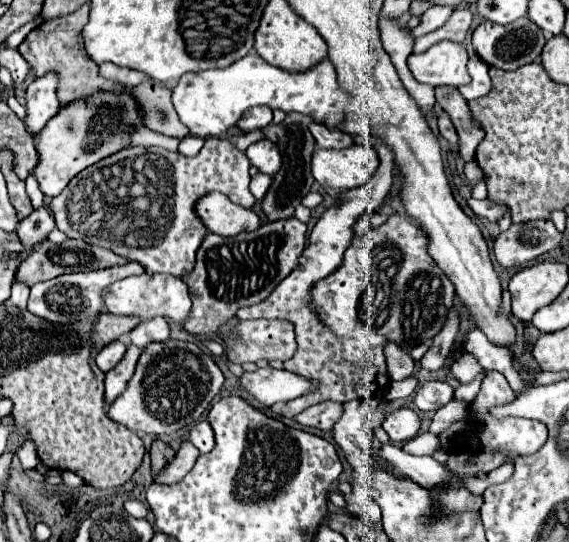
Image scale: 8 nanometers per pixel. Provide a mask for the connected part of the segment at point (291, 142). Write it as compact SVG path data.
M288 113L286 119L280 125L270 123L268 127L262 129L262 135L270 141L274 141L282 153L282 171L274 175L274 183L270 185L270 191L266 193L266 199L262 201L262 211L268 215L270 221L276 219L286 219L294 215L296 205L302 201L302 197L310 191L314 185L314 177L310 171L310 159L312 159L312 135L308 131L308 125L312 123L312 117L302 115L302 113Z

